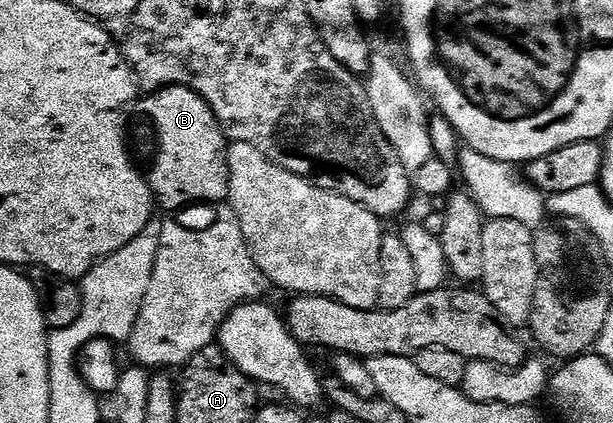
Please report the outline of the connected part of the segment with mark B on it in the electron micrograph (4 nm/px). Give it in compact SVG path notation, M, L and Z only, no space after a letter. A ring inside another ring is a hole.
M170 85L143 97L146 98L139 103L138 109L154 124L154 133L158 136L158 158L148 172L150 191L154 194L155 202L166 209L182 209L197 201L225 202L230 191L230 168L226 162L228 142L212 107L208 107L208 103L196 95L196 91L183 85Z

